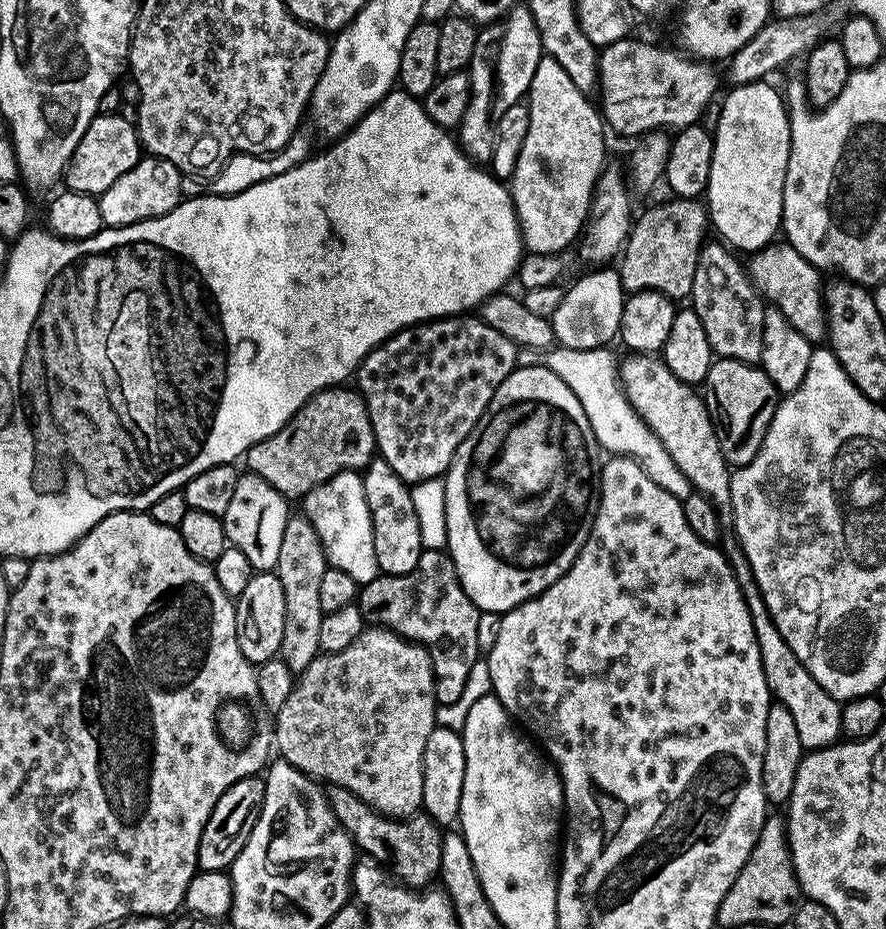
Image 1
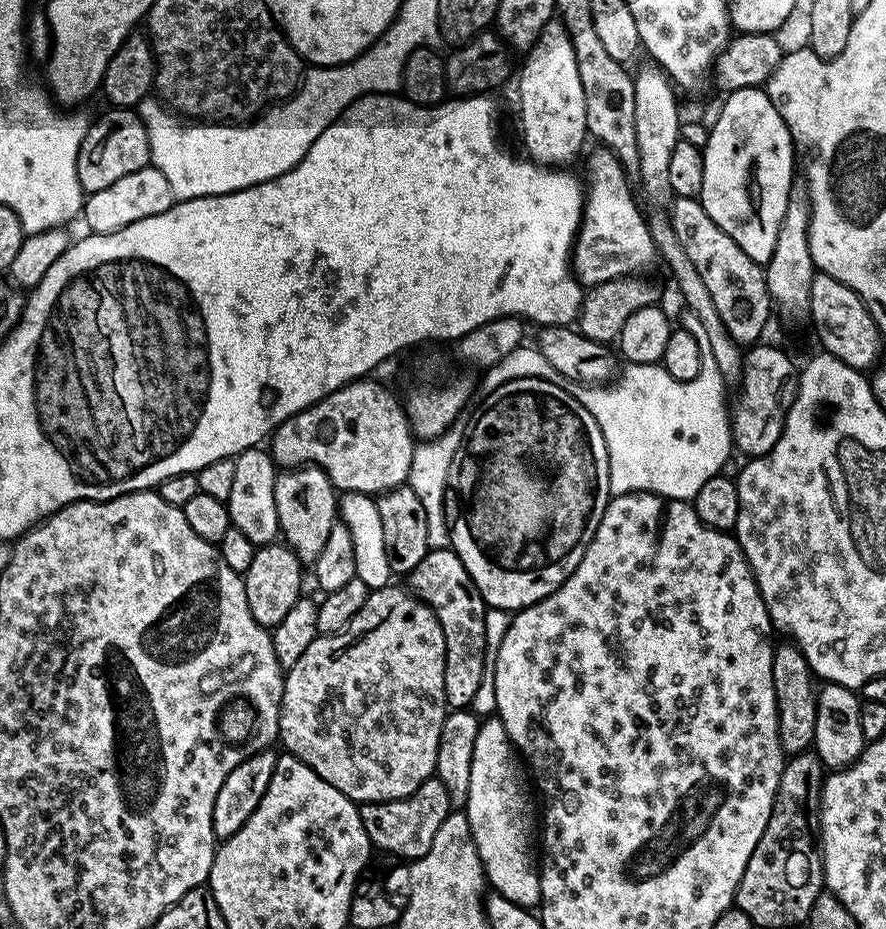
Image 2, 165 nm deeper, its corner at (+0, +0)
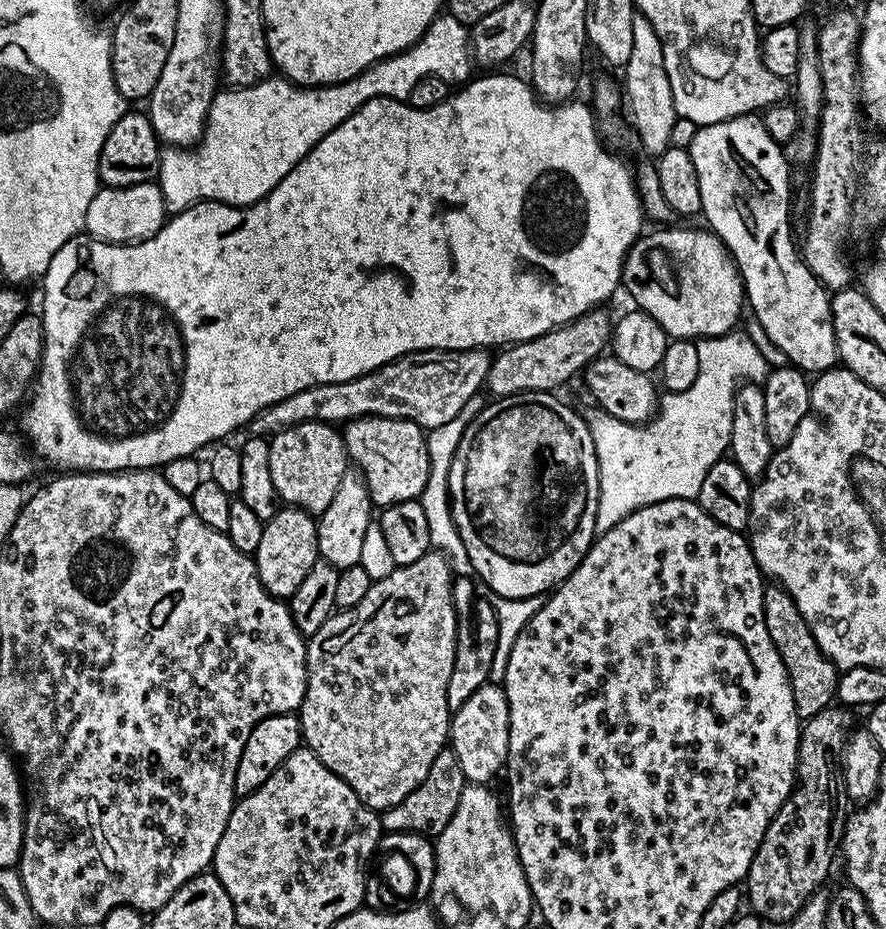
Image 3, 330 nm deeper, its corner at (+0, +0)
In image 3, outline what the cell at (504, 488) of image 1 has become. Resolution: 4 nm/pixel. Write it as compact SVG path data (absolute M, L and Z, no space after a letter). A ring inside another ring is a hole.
M519 392L485 403L484 409L470 422L470 426L466 426L462 442L458 442L458 450L450 466L448 494L452 502L452 517L458 526L458 534L462 534L467 563L477 572L475 575L479 579L485 580L492 591L510 600L551 593L580 565L597 535L594 518L598 510L598 458L594 450L594 438L590 438L587 419L581 413L579 416L570 405L563 404L552 392Z

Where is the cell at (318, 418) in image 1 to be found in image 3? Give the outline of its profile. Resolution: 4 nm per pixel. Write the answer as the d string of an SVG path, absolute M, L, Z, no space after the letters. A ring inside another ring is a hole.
M360 416L343 425L342 435L348 459L358 469L377 509L419 498L430 470L426 432L419 424L389 416Z

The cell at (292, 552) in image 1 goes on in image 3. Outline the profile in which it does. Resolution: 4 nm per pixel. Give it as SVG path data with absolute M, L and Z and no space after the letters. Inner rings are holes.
M311 420L275 433L271 437L268 449L270 450L270 479L274 482L277 497L285 505L300 508L303 512L313 514L324 512L326 506L330 506L330 502L334 499L338 482L342 482L345 472L350 468L348 449L344 446L343 435L333 425L325 424L323 420Z

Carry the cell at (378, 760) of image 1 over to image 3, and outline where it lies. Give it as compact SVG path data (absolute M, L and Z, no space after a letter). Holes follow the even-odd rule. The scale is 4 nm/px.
M429 550L418 562L397 566L386 578L375 581L366 590L366 598L358 606L333 611L323 624L307 641L308 681L306 694L298 709L300 717L300 735L308 749L330 769L335 776L342 778L358 794L365 806L373 810L393 808L406 794L410 794L426 778L434 758L450 740L450 709L446 698L446 686L450 682L450 670L454 670L456 657L456 611L452 601L452 565L444 559L441 552Z

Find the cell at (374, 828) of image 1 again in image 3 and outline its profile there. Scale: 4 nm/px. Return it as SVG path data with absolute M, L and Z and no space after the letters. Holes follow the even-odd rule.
M445 746L438 754L438 758L434 758L434 766L430 766L424 781L413 792L406 794L402 802L379 813L380 827L385 833L418 832L435 838L442 830L446 830L446 822L454 818L454 810L458 810L458 798L462 798L465 786L462 766L458 766L458 758L453 754L451 747Z

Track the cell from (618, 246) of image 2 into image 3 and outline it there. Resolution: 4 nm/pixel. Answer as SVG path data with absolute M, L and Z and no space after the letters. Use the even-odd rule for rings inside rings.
M664 226L661 232L652 232L641 235L640 239L633 244L628 255L624 257L624 270L622 273L623 291L628 291L632 295L632 300L637 309L641 312L648 312L650 318L654 318L654 322L658 322L658 326L662 326L664 331L672 338L703 338L705 336L725 336L727 332L733 331L737 327L736 319L740 316L740 307L743 309L746 304L744 294L744 282L740 278L740 271L736 268L736 263L732 261L732 257L724 244L711 230L705 230L703 227L692 228L668 228L672 226Z

